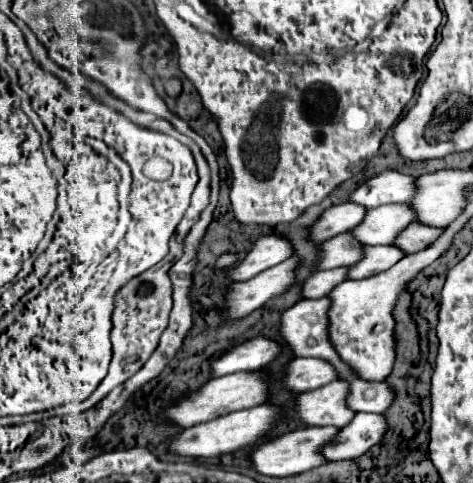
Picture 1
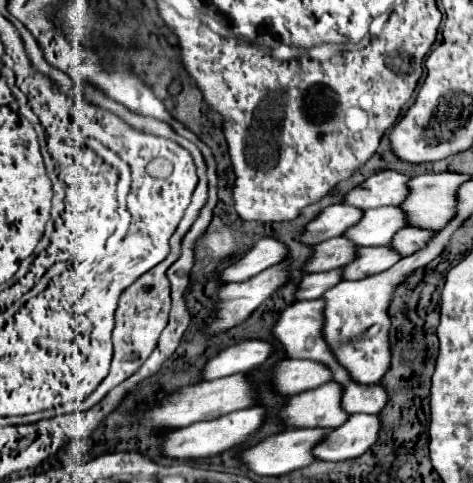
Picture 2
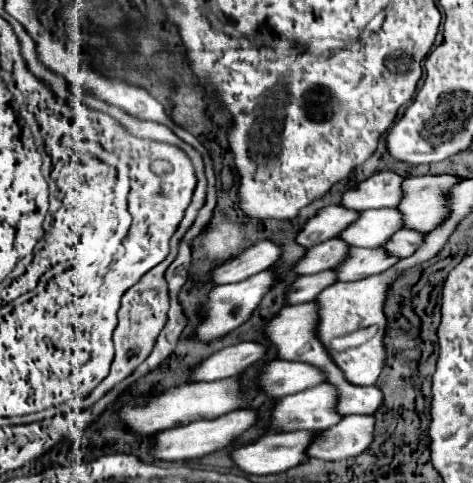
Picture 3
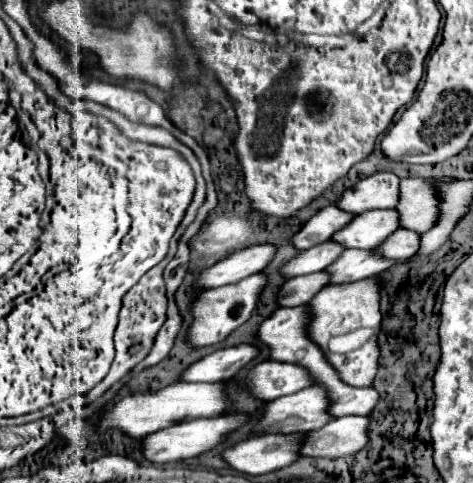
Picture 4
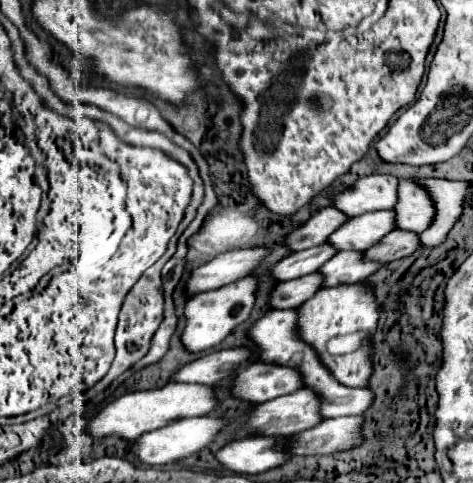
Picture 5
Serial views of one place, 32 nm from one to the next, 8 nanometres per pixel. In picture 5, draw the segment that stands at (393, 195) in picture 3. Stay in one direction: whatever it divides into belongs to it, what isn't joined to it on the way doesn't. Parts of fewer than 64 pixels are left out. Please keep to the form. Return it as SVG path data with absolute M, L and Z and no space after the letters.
M370 174L336 196L334 206L346 216L374 210L392 210L398 198L398 178L392 174Z

